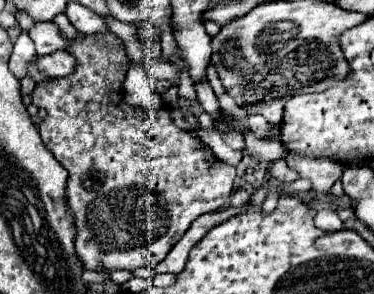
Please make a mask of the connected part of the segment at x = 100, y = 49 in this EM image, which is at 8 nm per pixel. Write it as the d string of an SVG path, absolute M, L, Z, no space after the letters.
M105 32L105 34L93 34L93 36L77 36L69 46L67 52L75 58L77 68L63 78L49 78L37 84L37 88L33 90L33 104L41 106L47 110L47 118L41 122L39 132L41 138L45 142L45 146L55 154L55 158L63 164L63 168L67 168L69 172L69 180L67 180L67 192L65 192L65 204L69 208L69 212L73 214L75 220L75 252L81 260L81 264L85 264L85 270L93 270L93 272L115 272L115 270L137 270L143 266L151 266L155 268L165 256L167 252L179 242L179 238L185 234L185 230L191 226L191 222L195 218L199 218L205 212L215 212L217 208L221 208L233 188L233 180L235 180L235 168L223 162L217 162L213 166L209 166L203 158L203 154L199 152L199 144L193 136L189 136L187 132L183 132L171 118L171 110L157 110L157 112L149 112L149 110L141 110L141 108L133 108L125 102L123 98L123 82L125 82L125 74L129 70L129 56L125 54L125 44L119 36L115 36L113 32Z

